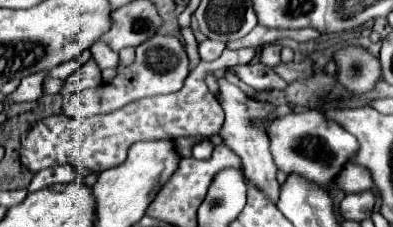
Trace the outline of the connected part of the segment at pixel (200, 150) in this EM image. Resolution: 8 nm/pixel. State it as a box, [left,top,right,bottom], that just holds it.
[193,141,213,159]

